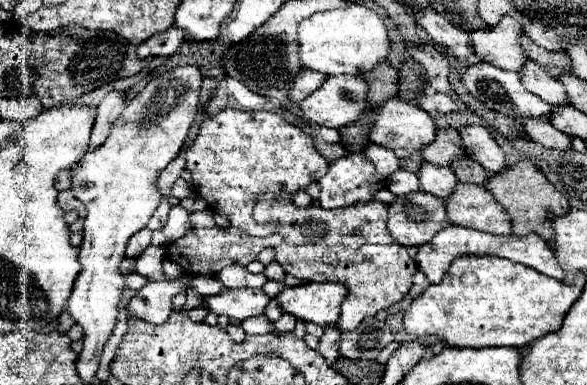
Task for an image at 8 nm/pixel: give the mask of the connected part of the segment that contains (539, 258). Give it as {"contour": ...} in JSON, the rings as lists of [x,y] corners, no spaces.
{"contour":[[[448,224],[446,228],[442,228],[440,232],[436,232],[436,240],[434,240],[434,242],[428,242],[428,244],[422,244],[422,246],[416,248],[418,268],[424,272],[424,276],[426,276],[432,284],[438,284],[438,282],[442,280],[442,276],[446,274],[450,262],[452,262],[456,256],[462,256],[462,254],[508,258],[508,260],[512,260],[512,262],[530,266],[530,268],[542,272],[542,274],[546,274],[546,276],[556,278],[556,280],[564,280],[564,272],[562,272],[562,268],[556,264],[556,258],[554,258],[554,252],[552,252],[550,244],[548,244],[546,240],[542,240],[538,234],[528,234],[528,236],[522,236],[522,238],[518,238],[518,236],[514,236],[514,234],[496,236],[496,234],[478,232],[478,230],[472,230],[472,228]]]}

